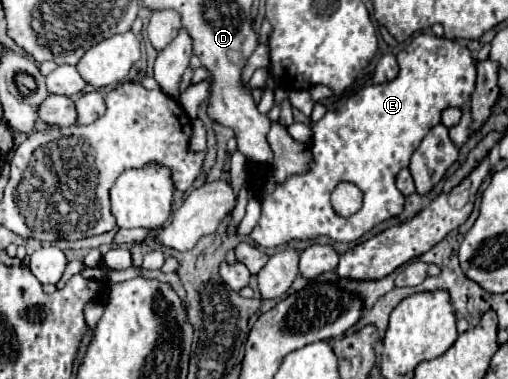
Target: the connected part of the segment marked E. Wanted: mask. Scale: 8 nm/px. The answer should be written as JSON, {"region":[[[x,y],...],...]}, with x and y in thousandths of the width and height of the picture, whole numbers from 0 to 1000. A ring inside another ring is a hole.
{"region":[[[823,92],[811,103],[811,113],[783,140],[783,172],[787,193],[776,214],[756,224],[724,224],[713,240],[685,256],[681,272],[673,272],[665,288],[646,290],[646,298],[614,325],[614,425],[606,430],[606,451],[591,462],[571,462],[559,483],[547,483],[535,509],[520,504],[520,488],[500,478],[500,509],[516,525],[516,573],[492,625],[516,646],[516,652],[551,652],[559,641],[571,641],[575,631],[606,636],[642,620],[654,641],[689,641],[709,631],[717,615],[724,615],[736,594],[783,573],[795,546],[795,515],[780,493],[780,462],[787,446],[803,441],[807,409],[827,383],[827,372],[839,361],[839,351],[866,325],[870,288],[894,277],[909,288],[909,314],[894,335],[894,383],[909,388],[913,372],[925,361],[921,325],[925,325],[925,256],[933,240],[937,214],[937,172],[929,161],[929,145],[921,124],[886,108],[878,98],[854,98],[854,92]],[[685,478],[709,493],[717,530],[705,562],[689,573],[669,573],[650,536],[650,515],[661,499],[665,483]]]}

